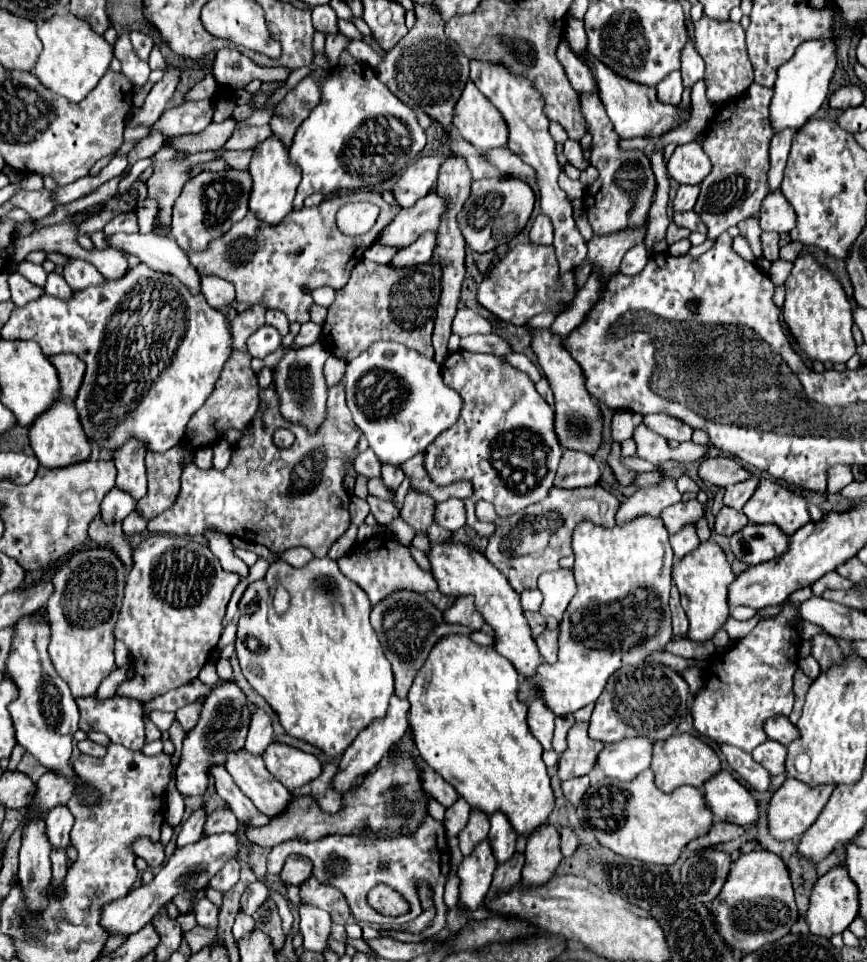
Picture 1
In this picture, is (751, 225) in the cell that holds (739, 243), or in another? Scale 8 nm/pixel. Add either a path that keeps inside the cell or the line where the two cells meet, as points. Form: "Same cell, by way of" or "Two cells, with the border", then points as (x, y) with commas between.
Two cells, with the border (740, 235), (742, 235), (748, 241), (748, 244), (750, 245), (750, 248), (752, 249), (754, 256), (756, 257), (756, 261)

